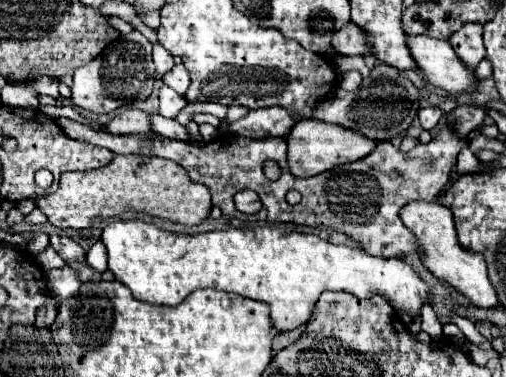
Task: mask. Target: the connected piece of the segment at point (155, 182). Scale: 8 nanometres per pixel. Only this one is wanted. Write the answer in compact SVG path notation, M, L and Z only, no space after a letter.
M115 154L107 166L89 172L63 172L59 190L37 198L37 208L41 208L47 220L59 228L91 228L125 210L147 212L191 226L203 222L211 214L211 194L207 186L191 182L177 162L137 154Z

